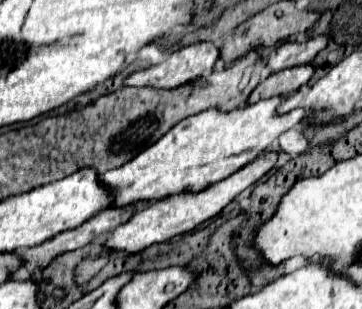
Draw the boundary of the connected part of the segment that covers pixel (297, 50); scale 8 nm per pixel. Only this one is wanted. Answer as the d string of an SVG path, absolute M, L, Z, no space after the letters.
M317 34L313 38L297 40L297 42L285 42L279 46L275 56L273 54L269 56L269 62L267 62L267 66L271 66L269 72L277 72L283 68L311 62L319 54L319 50L323 50L327 44L329 44L327 34Z

